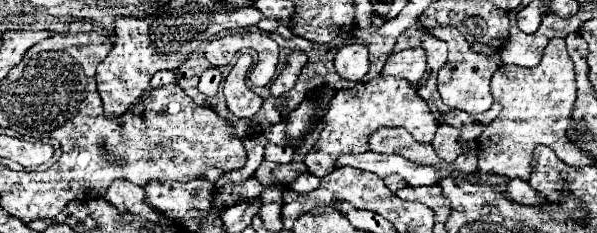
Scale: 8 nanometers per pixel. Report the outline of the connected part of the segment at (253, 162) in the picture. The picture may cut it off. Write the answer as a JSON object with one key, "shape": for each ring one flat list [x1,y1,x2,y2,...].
{"shape":[[264,134,258,136,250,136,246,138,246,152,248,152,248,160,240,170,228,172,222,178,216,180,216,184,226,184,226,182,234,182,234,180,246,180,246,176,254,176,256,168,262,164,264,160,264,146,268,144]]}

